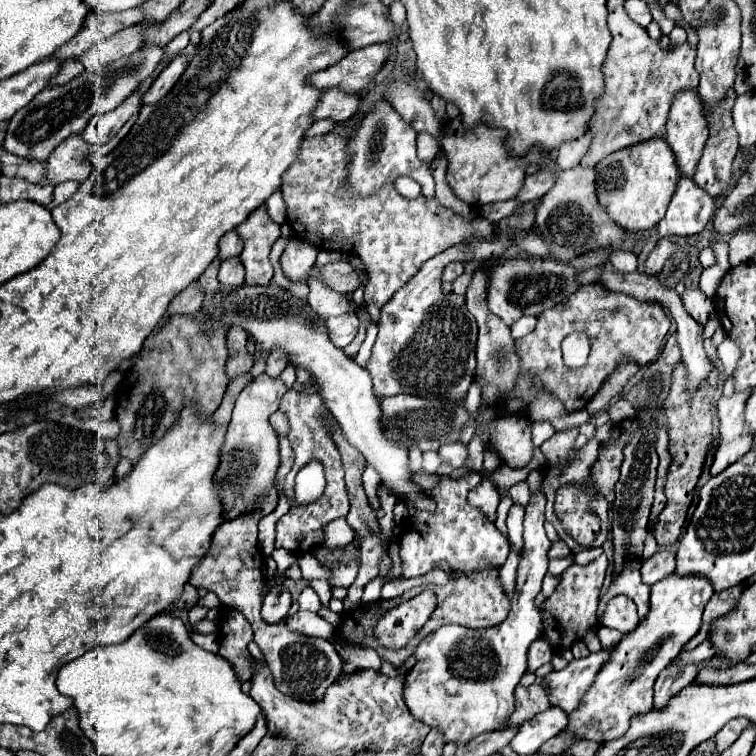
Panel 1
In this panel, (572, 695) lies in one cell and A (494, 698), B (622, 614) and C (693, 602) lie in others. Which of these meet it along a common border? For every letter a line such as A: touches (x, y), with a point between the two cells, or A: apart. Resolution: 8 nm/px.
A: apart
B: apart
C: touches (592, 683)

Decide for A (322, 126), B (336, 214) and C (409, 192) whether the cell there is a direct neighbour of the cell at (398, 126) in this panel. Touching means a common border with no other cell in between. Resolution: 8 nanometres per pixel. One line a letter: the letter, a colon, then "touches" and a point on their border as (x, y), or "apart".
A: apart
B: touches (348, 179)
C: touches (411, 179)

